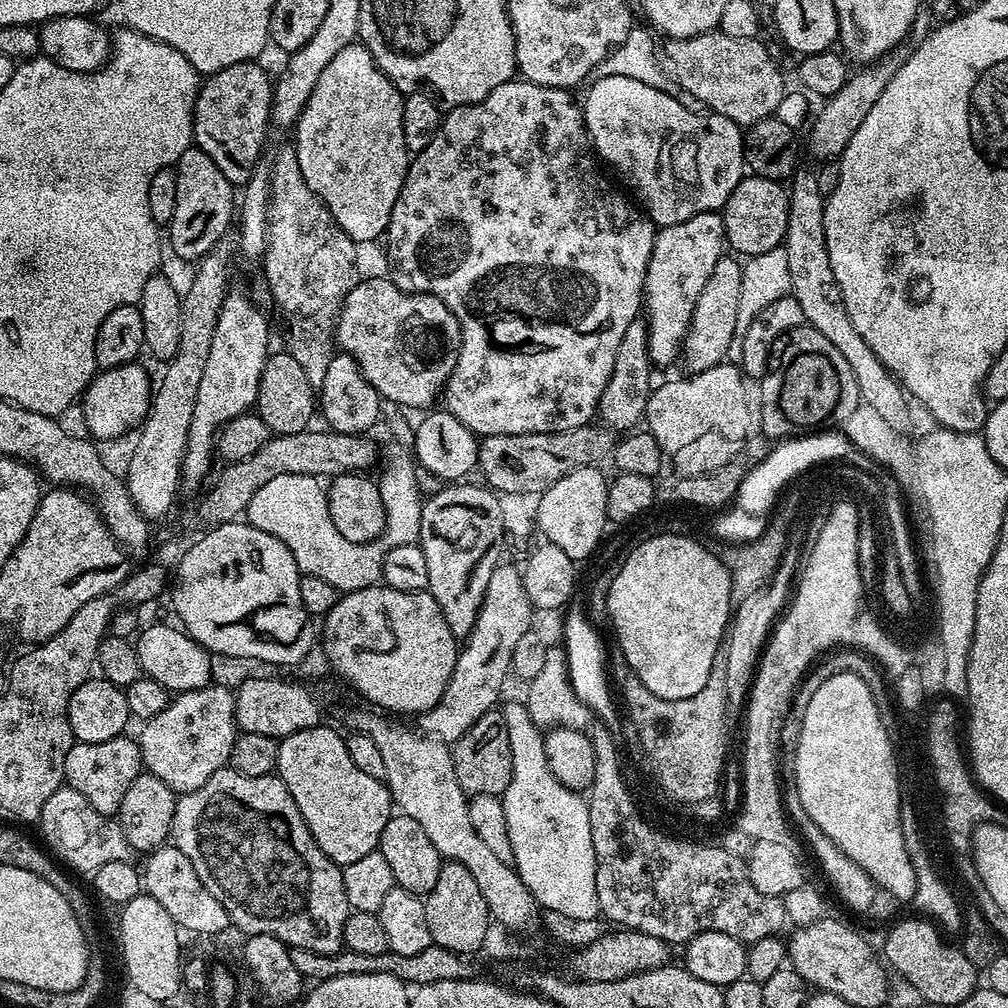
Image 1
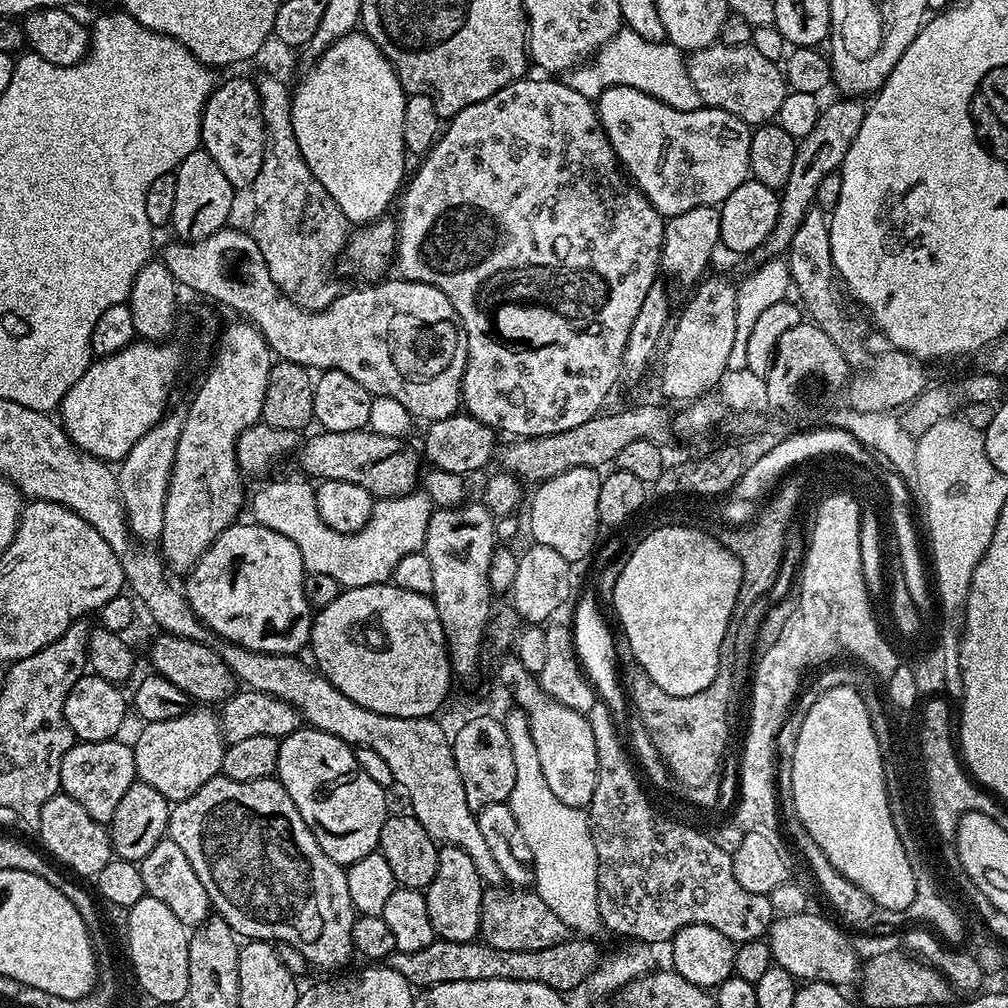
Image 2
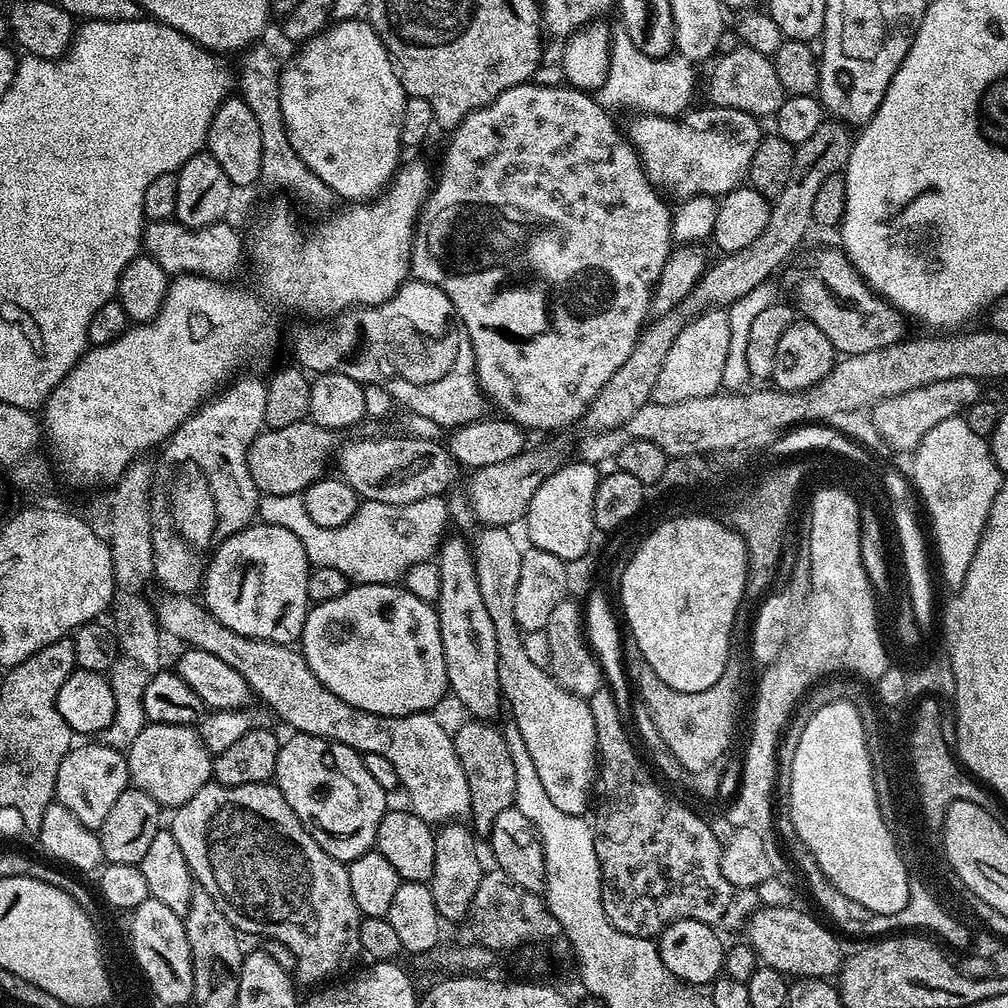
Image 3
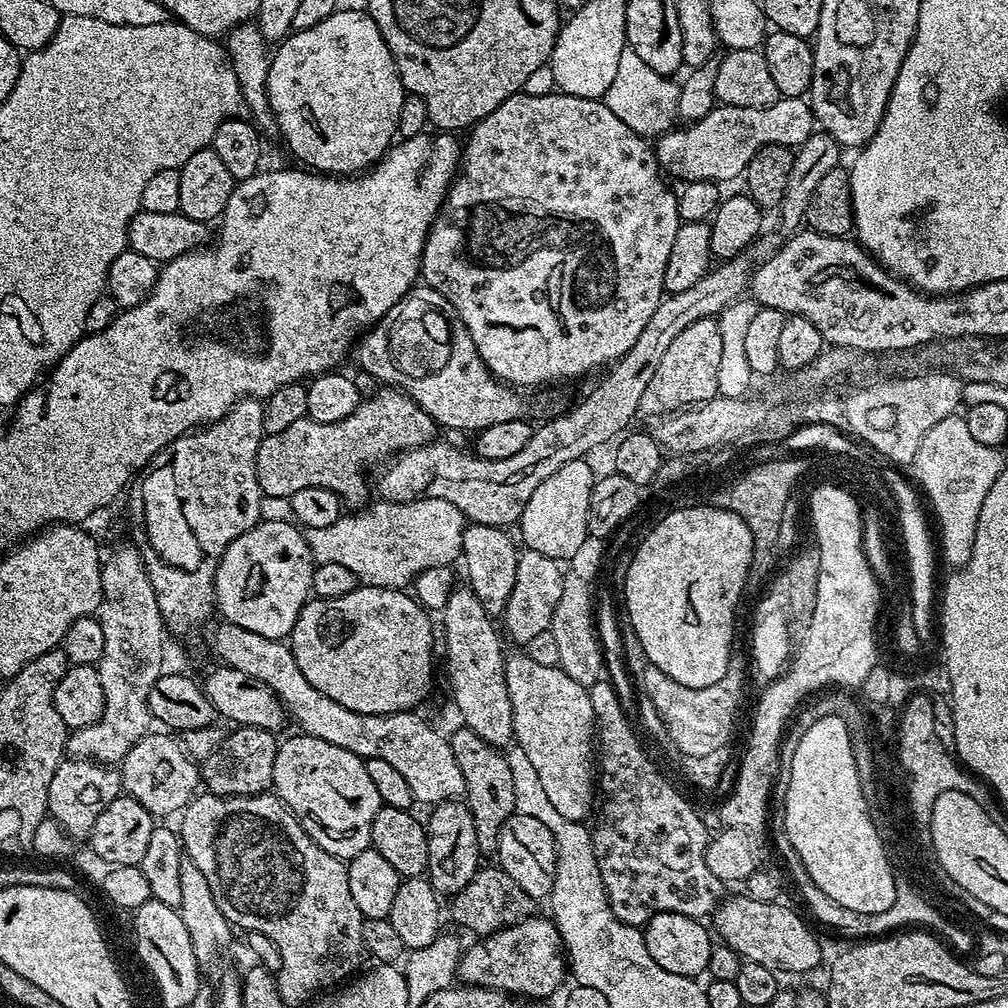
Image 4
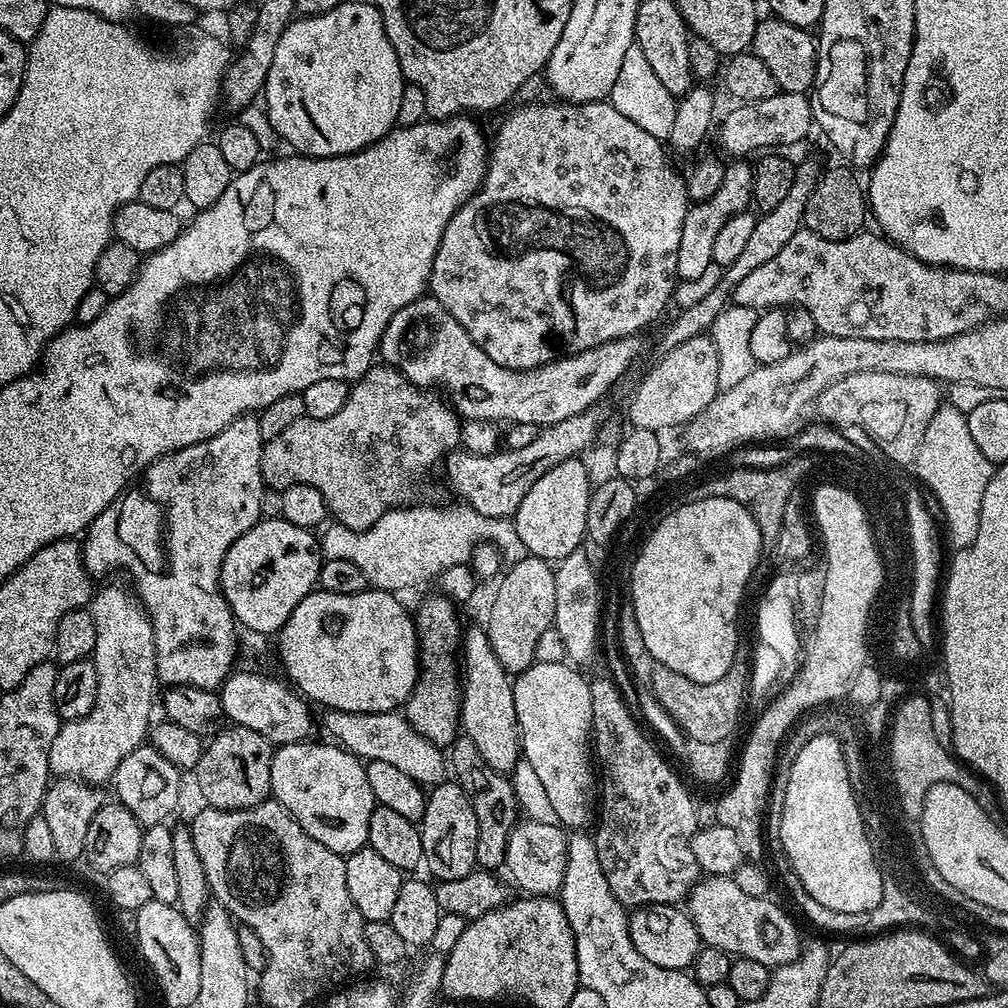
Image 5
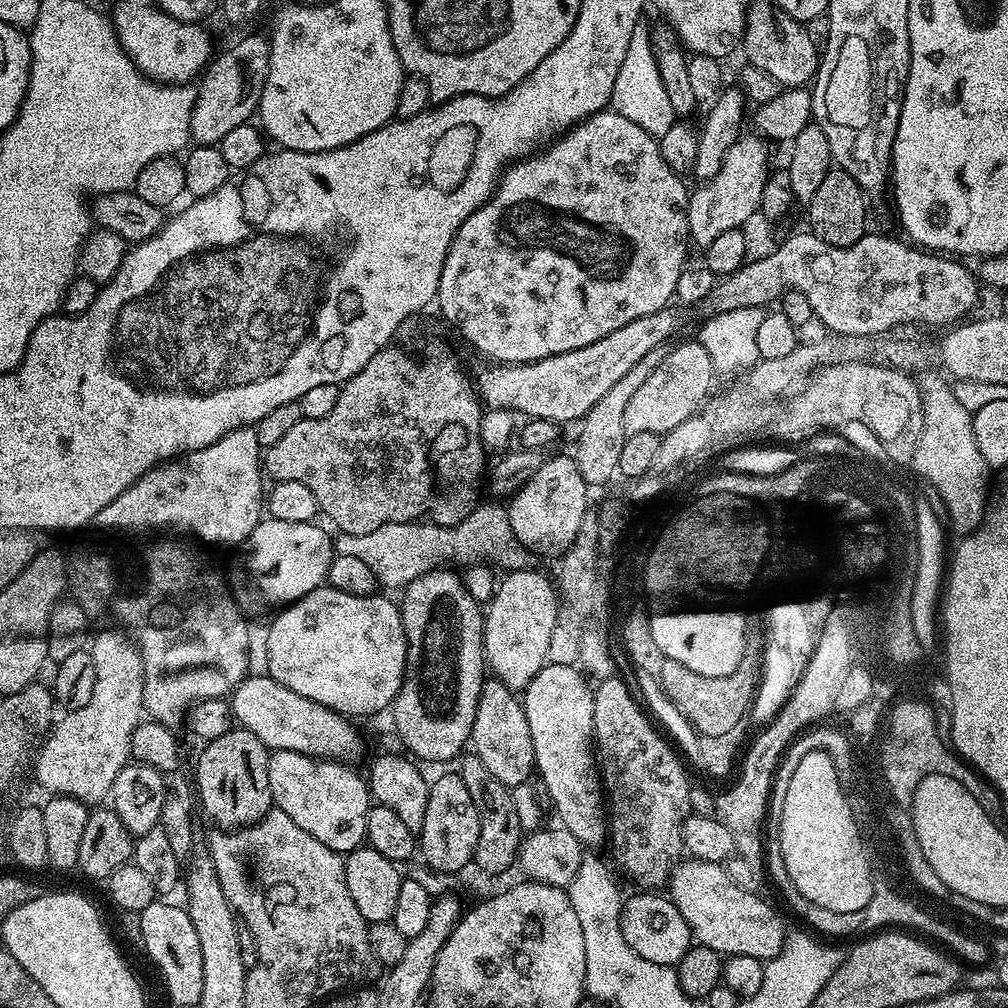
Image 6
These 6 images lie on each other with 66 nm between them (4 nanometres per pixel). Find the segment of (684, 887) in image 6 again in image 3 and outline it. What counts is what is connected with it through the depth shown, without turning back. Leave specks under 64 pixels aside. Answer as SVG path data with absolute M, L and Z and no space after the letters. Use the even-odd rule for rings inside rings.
M796 906L761 907L748 918L747 928L747 943L756 952L759 963L770 966L789 978L832 978L840 971L842 955L840 956L839 942L832 937L833 929L823 928L810 913L799 912Z

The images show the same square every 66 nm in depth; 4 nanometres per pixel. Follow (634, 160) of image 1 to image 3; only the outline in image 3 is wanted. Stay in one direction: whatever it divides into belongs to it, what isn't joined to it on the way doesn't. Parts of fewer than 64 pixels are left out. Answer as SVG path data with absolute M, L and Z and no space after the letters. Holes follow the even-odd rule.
M707 107L700 108L697 112L688 110L677 117L636 114L632 116L634 117L632 125L626 128L626 135L636 147L648 181L656 185L665 197L676 196L677 201L688 200L691 196L719 198L741 187L742 181L748 175L748 167L754 158L754 150L758 150L758 142L762 139L761 121L742 110Z

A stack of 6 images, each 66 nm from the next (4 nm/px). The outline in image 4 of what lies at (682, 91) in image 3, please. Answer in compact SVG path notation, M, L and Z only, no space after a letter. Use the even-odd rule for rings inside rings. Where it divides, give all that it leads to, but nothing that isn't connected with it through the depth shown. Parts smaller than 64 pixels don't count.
M626 48L618 60L617 73L604 101L622 122L640 136L656 138L675 125L678 118L679 93L679 85L671 77L662 76L657 71L651 70L638 54Z

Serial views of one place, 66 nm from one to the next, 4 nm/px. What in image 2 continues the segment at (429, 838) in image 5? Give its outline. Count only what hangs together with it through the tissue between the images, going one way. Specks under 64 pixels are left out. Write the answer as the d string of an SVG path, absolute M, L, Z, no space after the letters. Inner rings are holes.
M453 844L440 848L438 870L434 870L434 882L424 892L424 901L430 914L430 926L437 937L450 942L470 942L480 935L480 915L486 885L478 874L474 862L466 850Z

